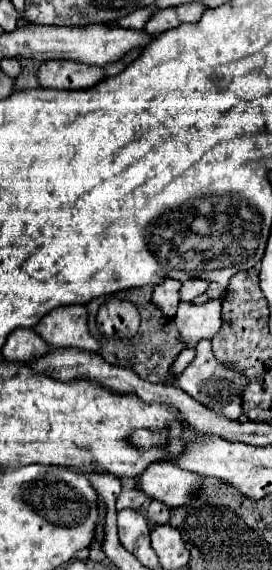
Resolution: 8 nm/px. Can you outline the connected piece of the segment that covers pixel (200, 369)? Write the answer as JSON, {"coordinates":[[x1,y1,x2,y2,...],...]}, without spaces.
{"coordinates":[[201,340,195,348,197,348,195,360,187,366,187,370,183,374,179,374,175,384,179,388,183,388,189,396,193,396,197,402,201,402,203,406,207,406,227,418,239,418,243,414,241,402,243,402,245,386,247,386,247,376,243,376,243,372,231,368,229,364,221,364,219,360,215,360,209,340]]}

